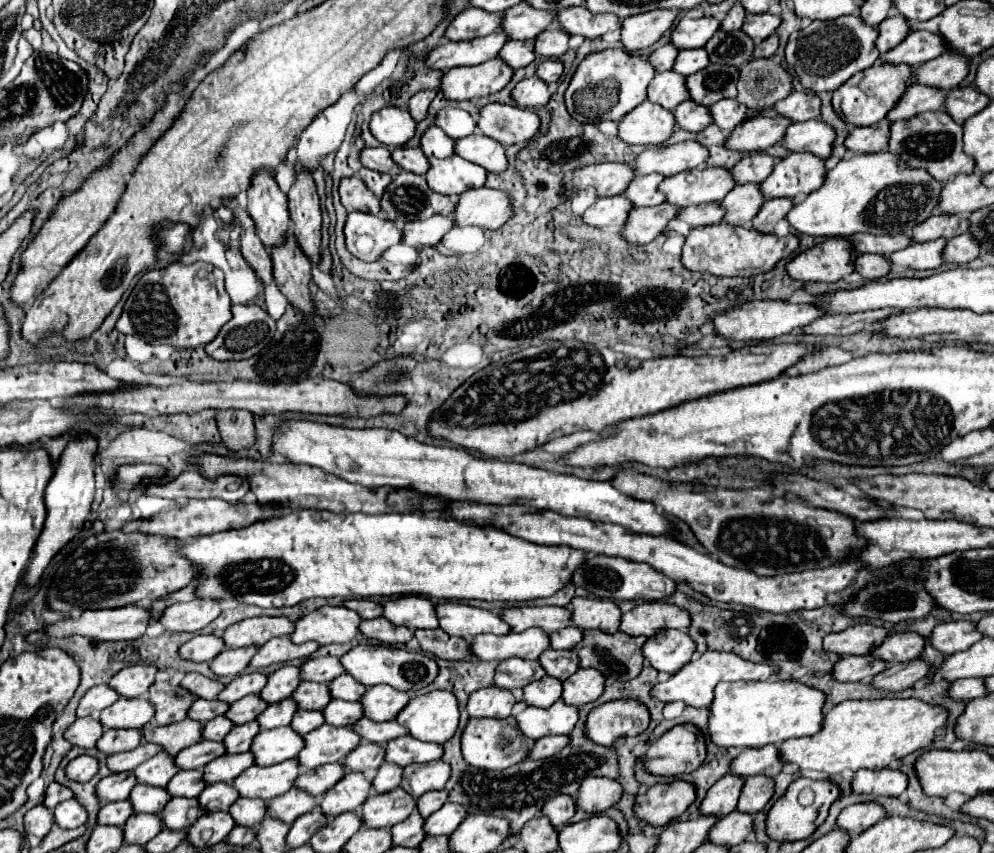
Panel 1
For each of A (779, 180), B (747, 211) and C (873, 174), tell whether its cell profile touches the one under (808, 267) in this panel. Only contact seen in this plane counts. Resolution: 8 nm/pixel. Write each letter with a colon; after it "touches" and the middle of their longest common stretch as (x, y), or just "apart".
A: apart
B: apart
C: touches (837, 236)

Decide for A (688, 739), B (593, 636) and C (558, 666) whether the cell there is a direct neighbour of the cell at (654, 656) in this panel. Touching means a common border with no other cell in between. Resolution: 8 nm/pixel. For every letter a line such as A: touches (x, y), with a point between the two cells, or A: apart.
A: apart
B: touches (641, 649)
C: apart

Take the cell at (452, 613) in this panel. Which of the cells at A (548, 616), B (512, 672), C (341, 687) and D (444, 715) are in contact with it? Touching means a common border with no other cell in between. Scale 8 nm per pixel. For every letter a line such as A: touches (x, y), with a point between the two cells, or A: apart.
A: touches (504, 622)
B: apart
C: apart
D: apart

